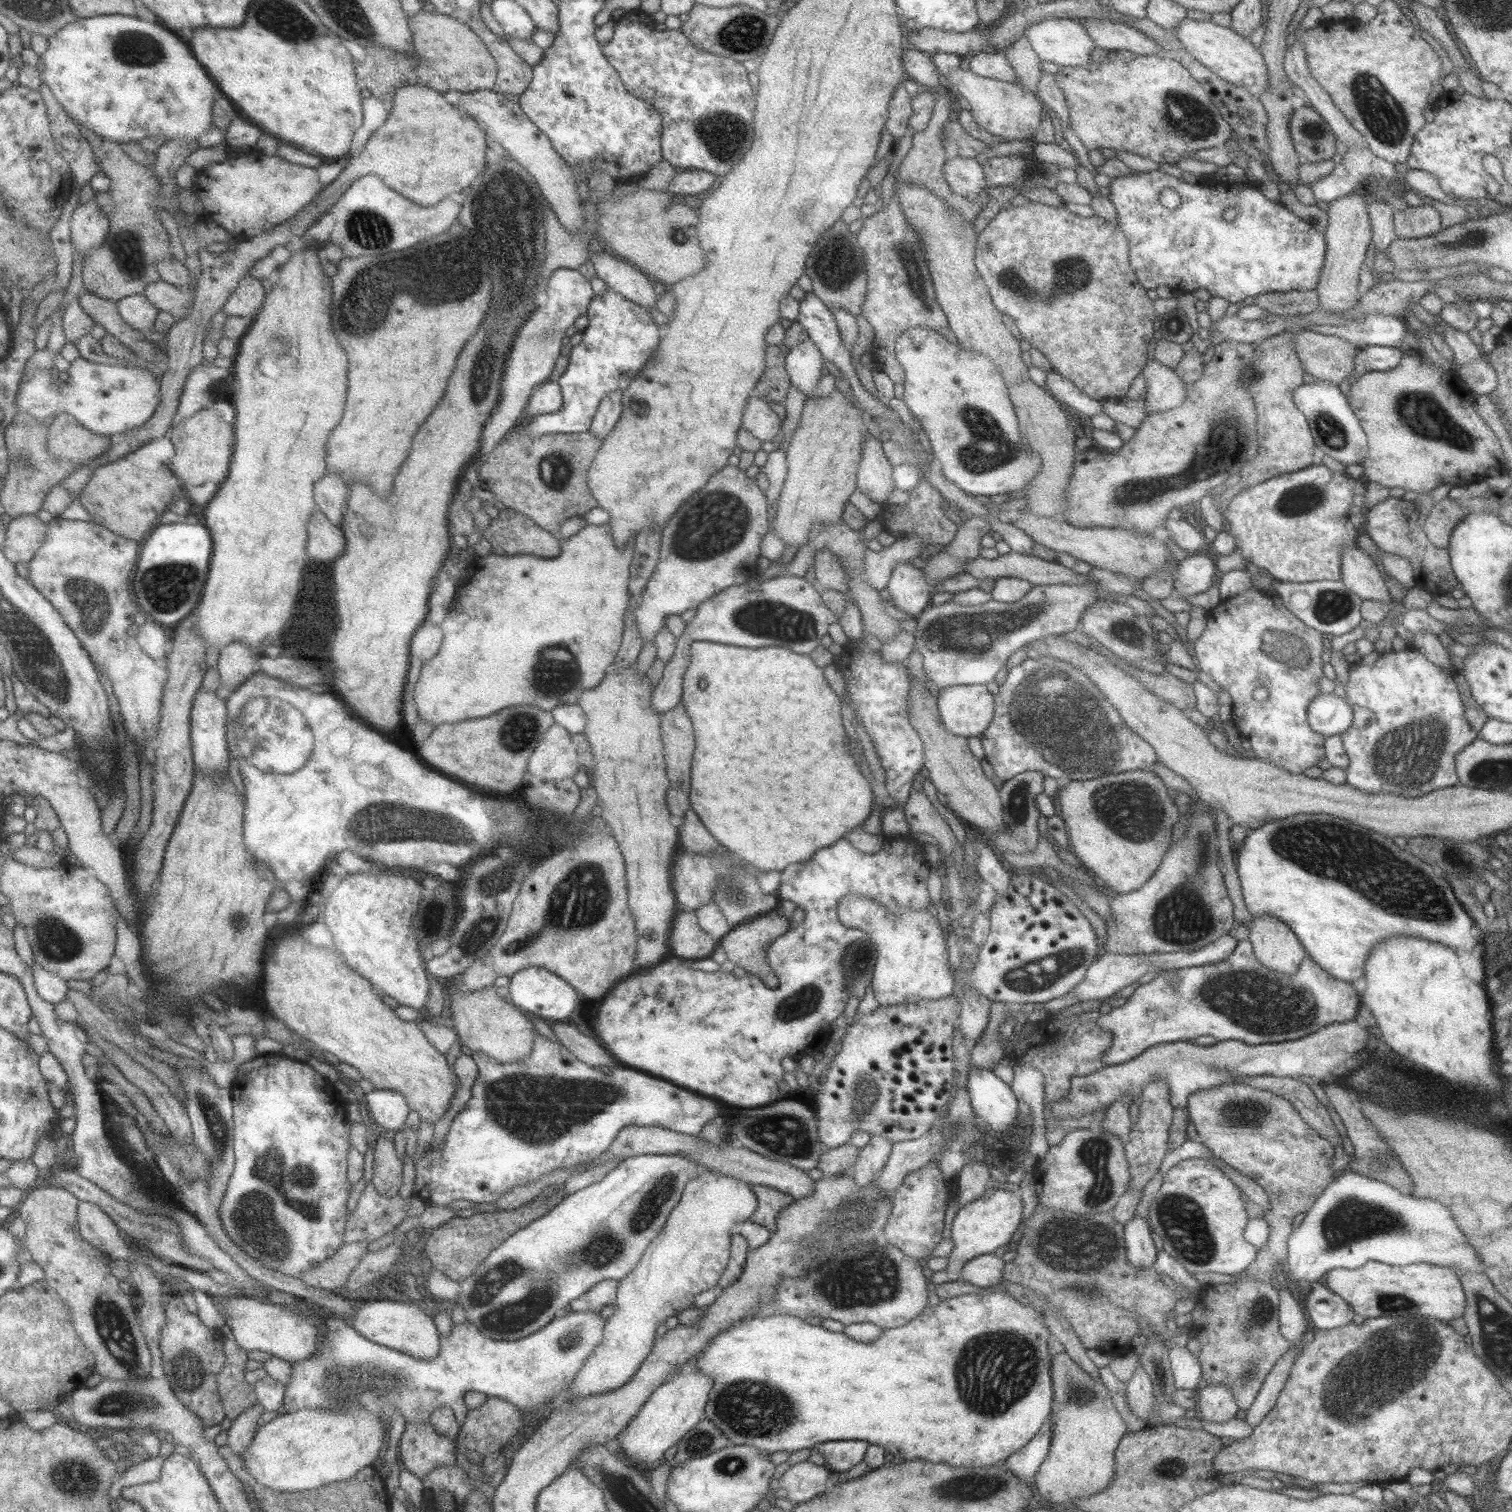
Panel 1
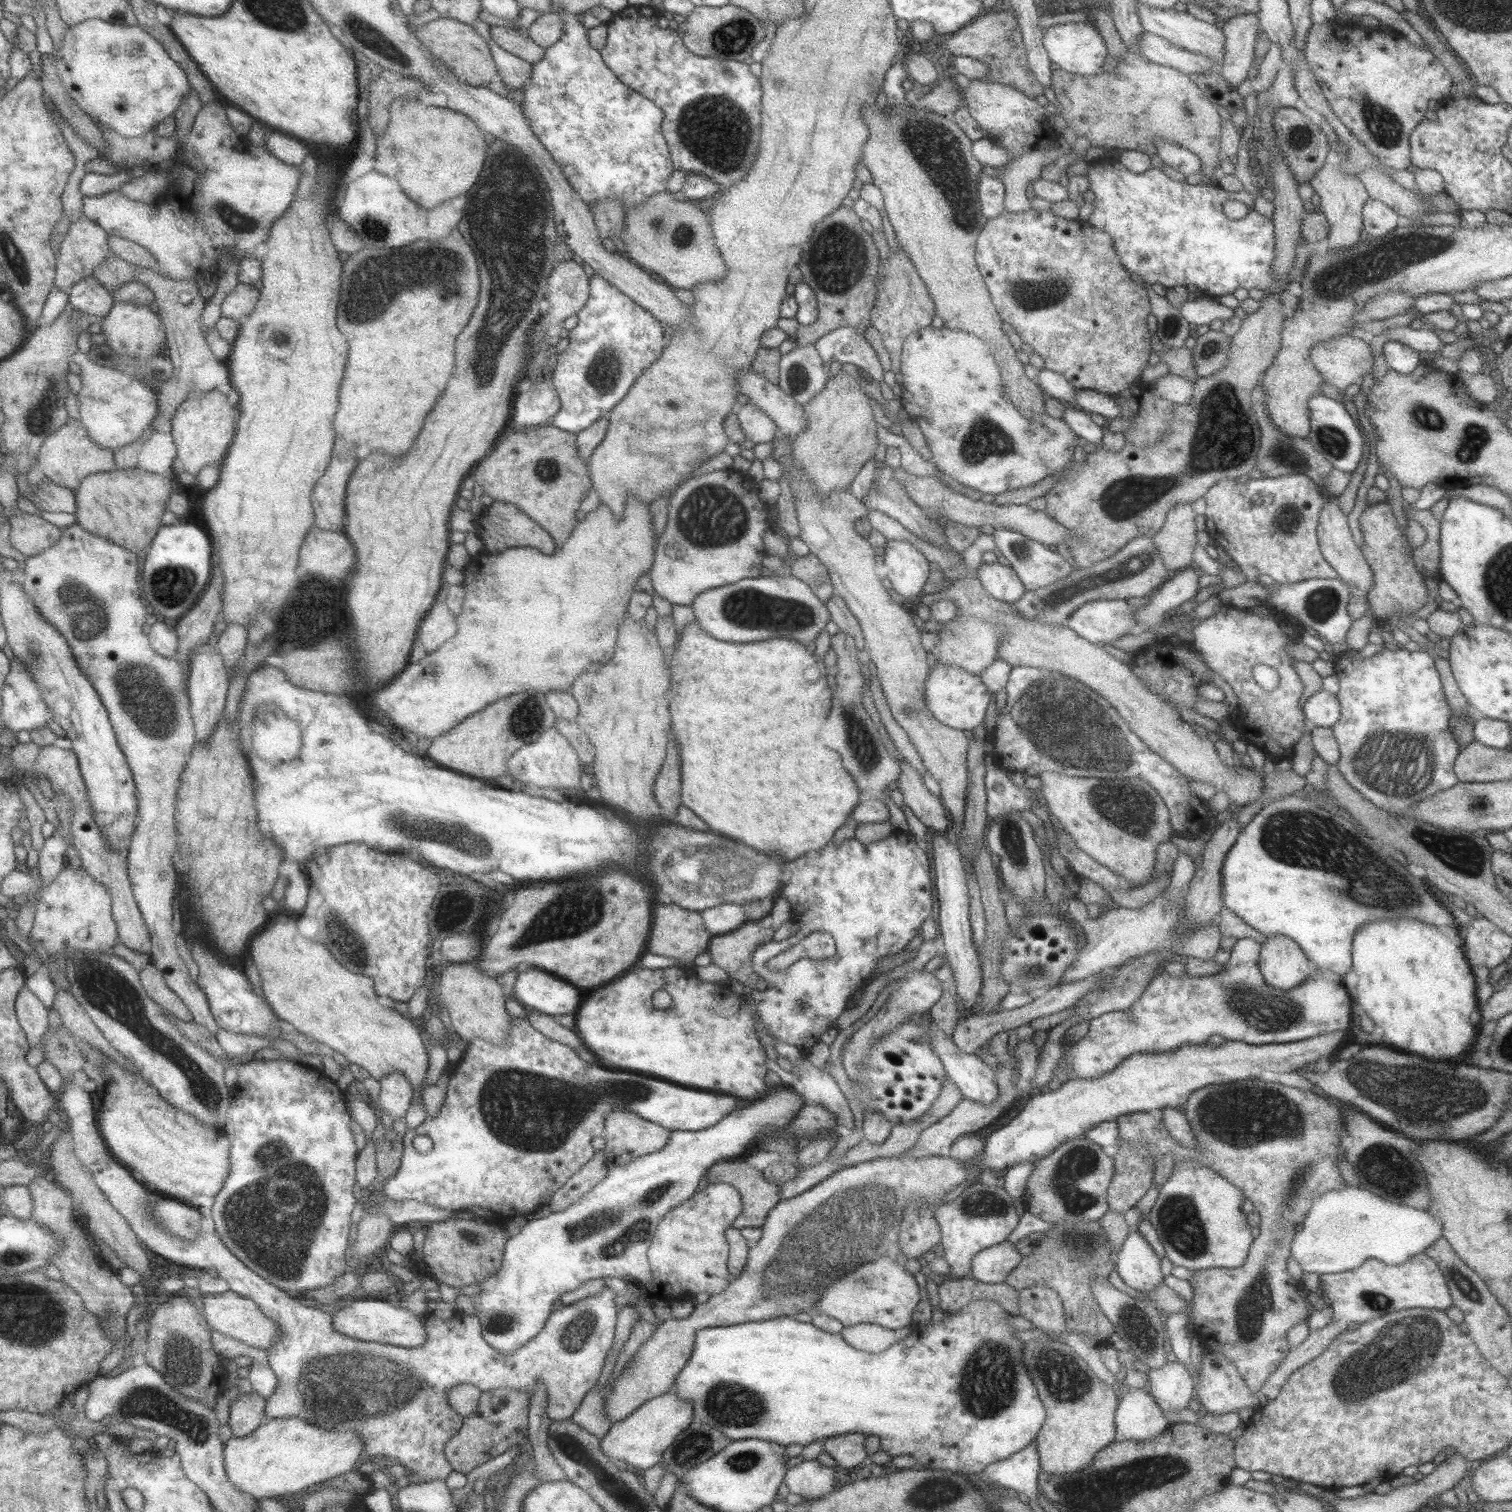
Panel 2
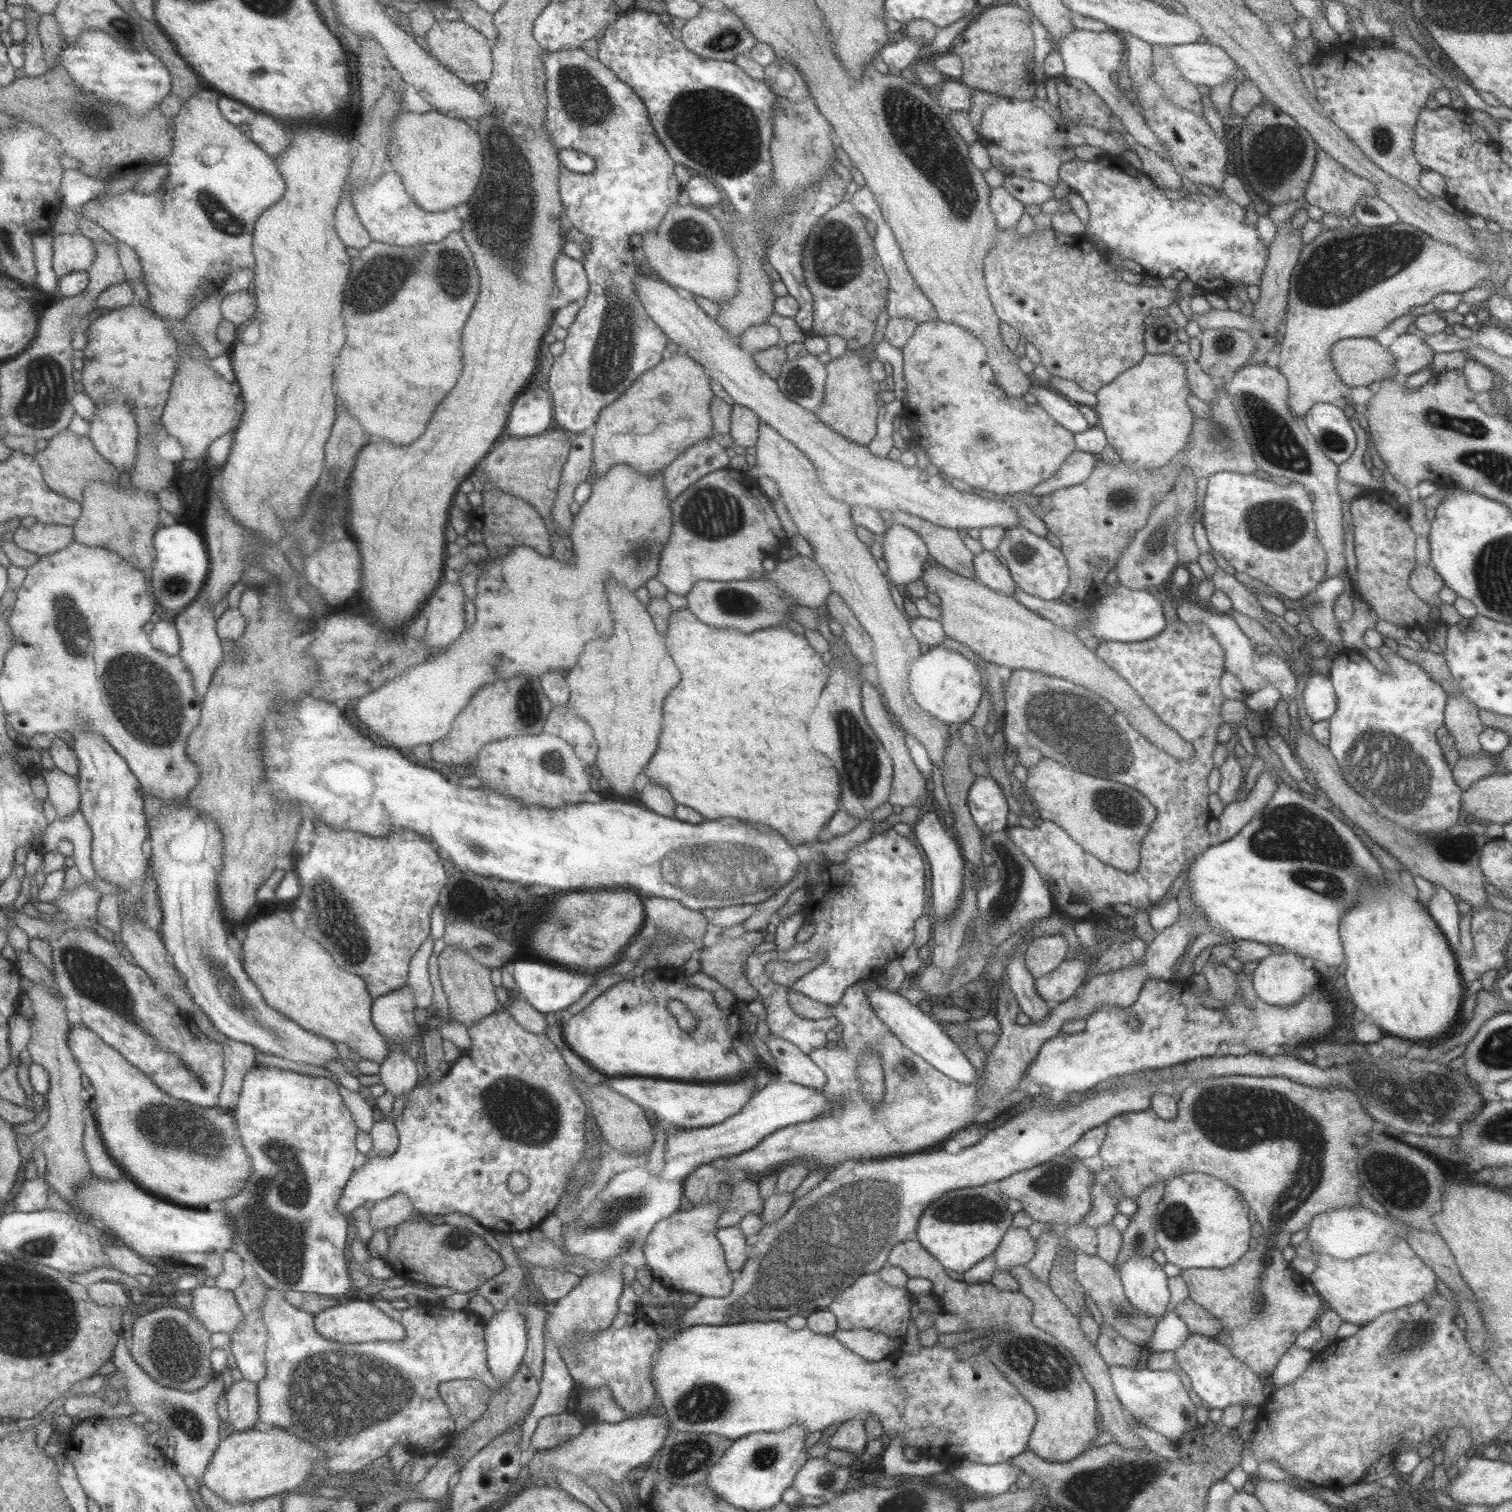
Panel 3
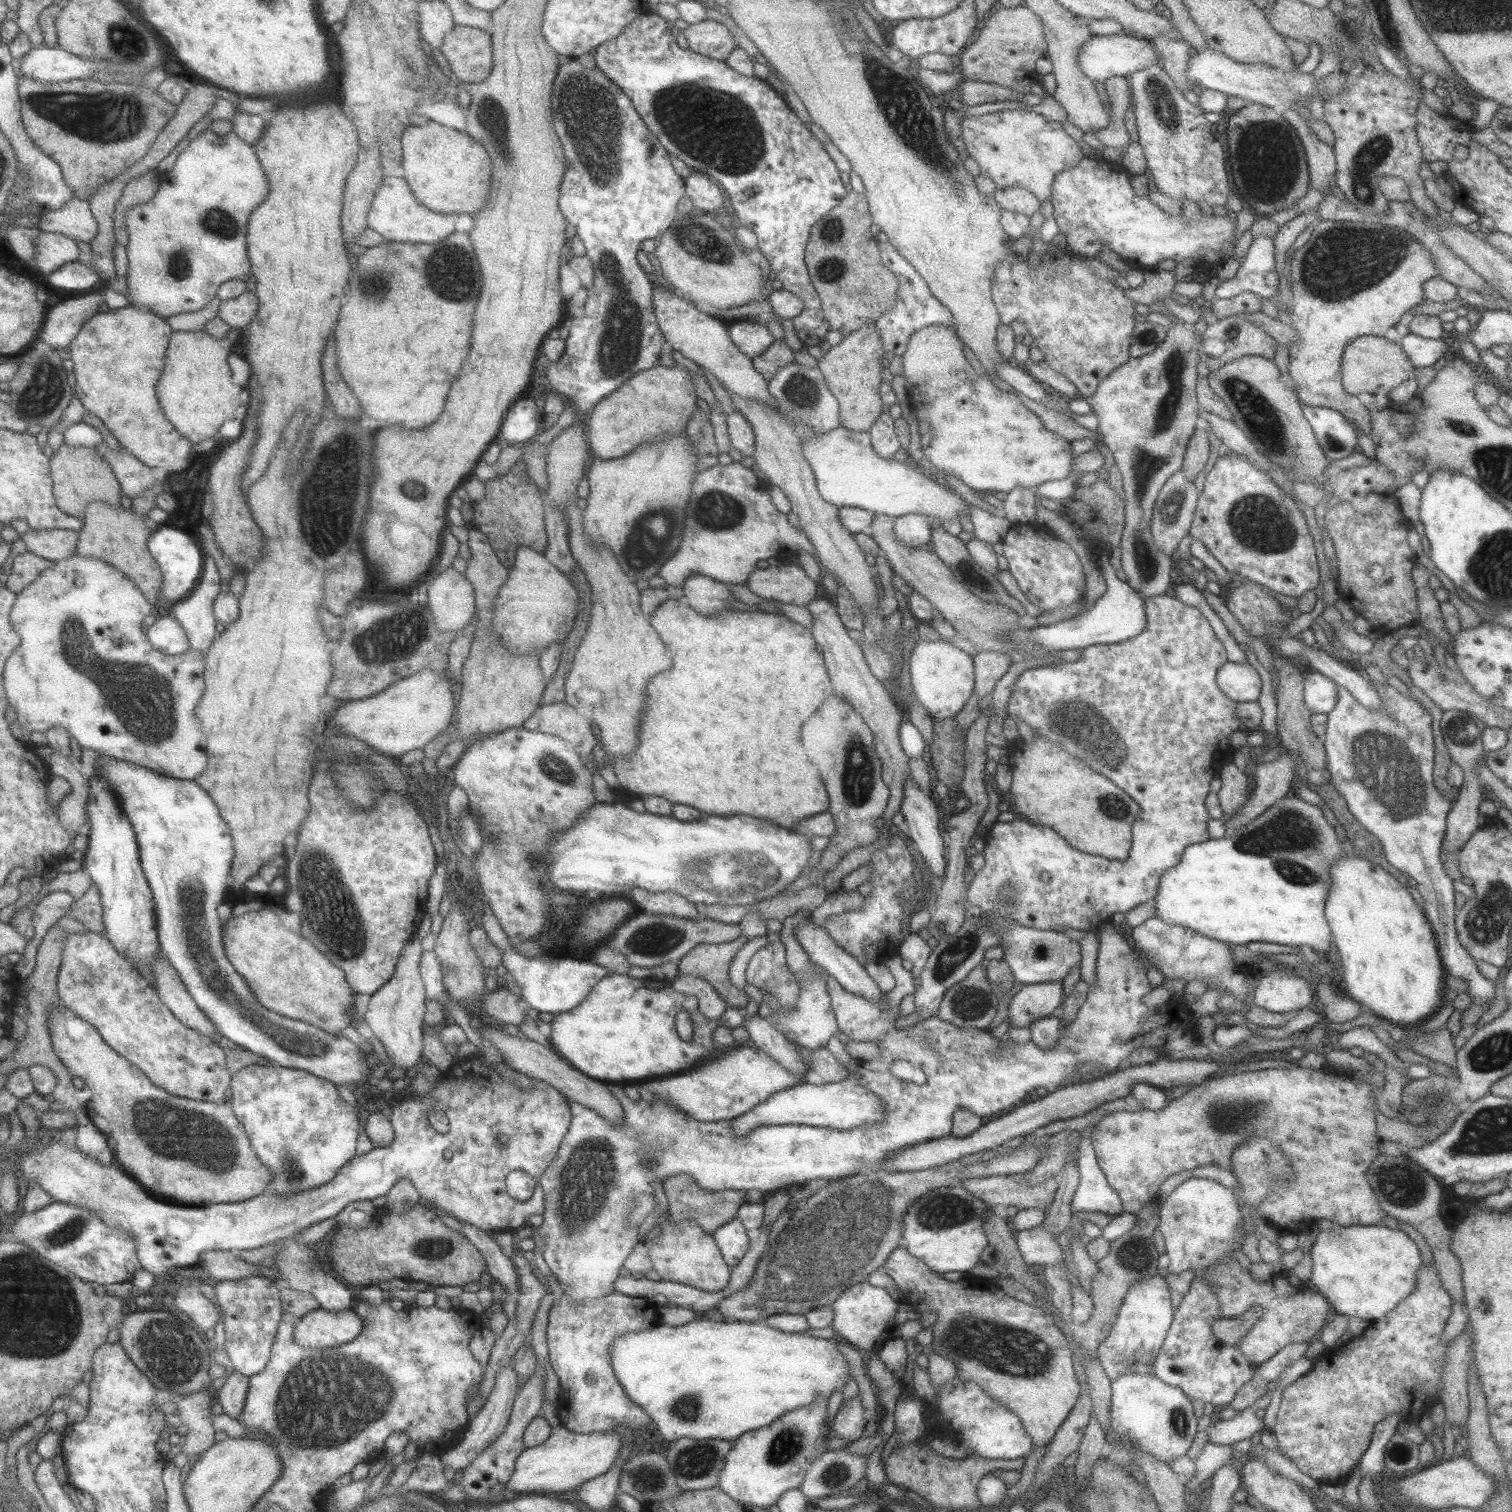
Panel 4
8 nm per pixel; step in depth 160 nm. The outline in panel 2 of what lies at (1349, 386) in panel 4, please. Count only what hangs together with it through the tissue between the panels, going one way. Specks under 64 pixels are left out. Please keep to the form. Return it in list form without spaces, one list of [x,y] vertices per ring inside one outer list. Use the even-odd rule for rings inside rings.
[[[1350,333],[1316,344],[1310,361],[1325,382],[1338,391],[1344,391],[1373,368],[1371,347]]]

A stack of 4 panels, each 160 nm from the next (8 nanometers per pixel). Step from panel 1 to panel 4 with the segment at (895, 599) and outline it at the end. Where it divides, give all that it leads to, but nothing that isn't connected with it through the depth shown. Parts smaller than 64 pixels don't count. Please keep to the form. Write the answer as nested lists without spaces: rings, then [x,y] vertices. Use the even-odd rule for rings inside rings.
[[[907,514],[894,518],[893,536],[907,548],[929,546],[931,540],[930,518],[923,514]]]

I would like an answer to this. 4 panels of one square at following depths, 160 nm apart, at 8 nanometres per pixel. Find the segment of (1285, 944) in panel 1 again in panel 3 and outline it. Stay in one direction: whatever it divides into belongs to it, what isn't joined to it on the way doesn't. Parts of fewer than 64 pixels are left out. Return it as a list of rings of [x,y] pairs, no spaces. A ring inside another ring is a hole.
[[[1290,951],[1287,952],[1289,954],[1270,954],[1262,958],[1250,975],[1255,995],[1273,1007],[1289,1007],[1297,1003],[1303,999],[1305,993],[1309,993],[1311,988],[1318,984],[1315,982],[1315,969],[1311,968],[1305,959],[1293,956]]]

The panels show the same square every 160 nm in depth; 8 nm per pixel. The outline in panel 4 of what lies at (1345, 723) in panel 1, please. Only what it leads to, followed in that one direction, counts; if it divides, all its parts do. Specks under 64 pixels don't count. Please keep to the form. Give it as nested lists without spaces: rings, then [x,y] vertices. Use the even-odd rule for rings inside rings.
[[[1305,670],[1302,696],[1311,713],[1327,714],[1335,706],[1338,686],[1320,672]]]

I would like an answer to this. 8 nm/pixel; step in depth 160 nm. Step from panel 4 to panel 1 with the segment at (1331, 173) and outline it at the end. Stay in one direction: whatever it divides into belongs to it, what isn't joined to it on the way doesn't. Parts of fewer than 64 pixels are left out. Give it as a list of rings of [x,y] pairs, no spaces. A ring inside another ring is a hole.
[[[1361,189],[1353,190],[1324,207],[1328,216],[1326,229],[1322,232],[1325,239],[1325,258],[1314,290],[1318,294],[1319,309],[1342,313],[1357,305],[1362,295],[1358,281],[1362,275],[1365,250],[1372,242],[1365,193]]]

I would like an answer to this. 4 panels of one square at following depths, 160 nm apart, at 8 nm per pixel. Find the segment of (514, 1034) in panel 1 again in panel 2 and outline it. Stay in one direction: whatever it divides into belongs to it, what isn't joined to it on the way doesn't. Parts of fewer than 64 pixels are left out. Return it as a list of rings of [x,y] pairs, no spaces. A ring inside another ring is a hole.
[[[473,960],[468,963],[446,961],[437,973],[439,999],[443,1008],[447,1010],[451,1030],[456,1039],[467,1043],[479,1039],[495,1046],[503,1046],[509,1036],[510,1018],[504,1007],[506,997],[502,994],[502,986],[485,972],[479,972],[479,968],[475,968],[472,962]]]

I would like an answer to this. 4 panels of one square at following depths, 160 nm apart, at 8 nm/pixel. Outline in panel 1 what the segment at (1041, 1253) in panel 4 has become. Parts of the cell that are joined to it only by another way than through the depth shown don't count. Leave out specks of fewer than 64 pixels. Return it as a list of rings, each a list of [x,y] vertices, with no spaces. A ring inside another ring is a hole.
[[[993,1253],[975,1256],[961,1267],[960,1278],[981,1288],[993,1287],[1000,1282],[1004,1265]]]

